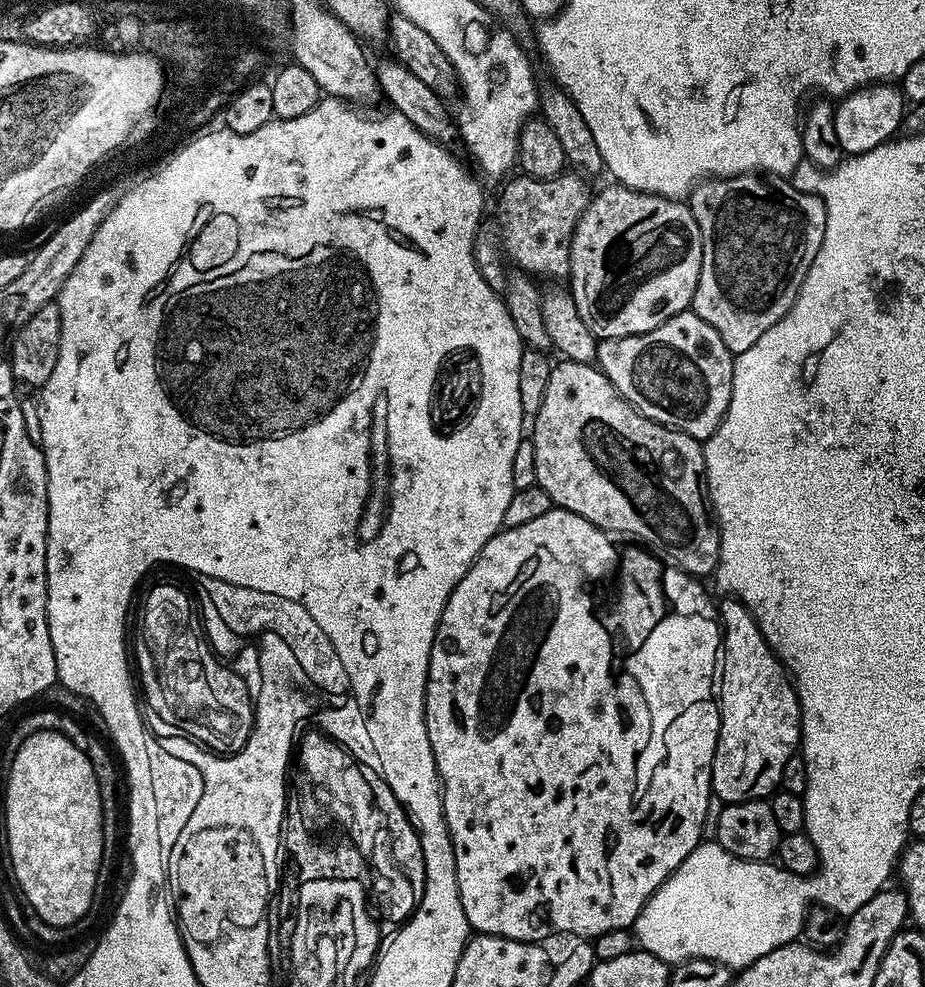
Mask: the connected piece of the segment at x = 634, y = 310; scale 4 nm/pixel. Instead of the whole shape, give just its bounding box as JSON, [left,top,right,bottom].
[570,186,702,341]

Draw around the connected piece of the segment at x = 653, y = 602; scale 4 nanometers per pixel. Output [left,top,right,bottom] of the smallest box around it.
[424,508,722,942]

